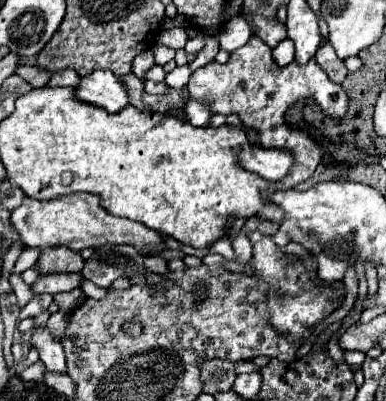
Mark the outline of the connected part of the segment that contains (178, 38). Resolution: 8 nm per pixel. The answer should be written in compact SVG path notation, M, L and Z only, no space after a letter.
M173 27L173 29L167 29L167 31L161 31L159 37L157 37L157 43L163 43L171 49L183 49L185 43L187 43L187 35L181 27Z

